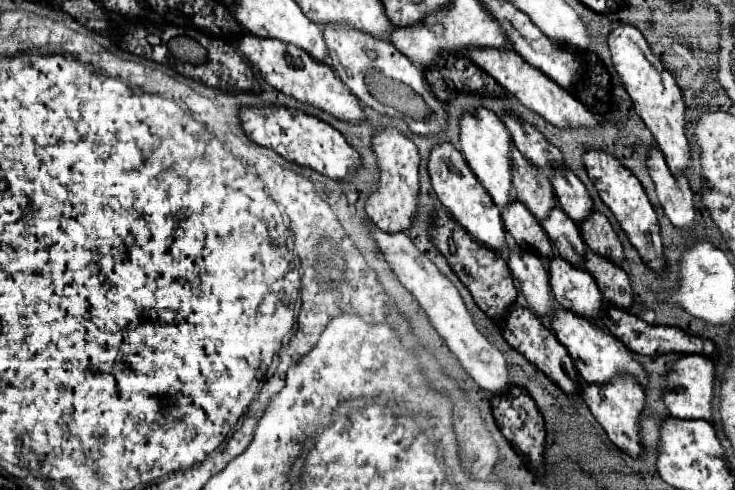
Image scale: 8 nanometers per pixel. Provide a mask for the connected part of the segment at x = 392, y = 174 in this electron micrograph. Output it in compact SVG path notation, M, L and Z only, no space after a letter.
M387 128L381 132L375 132L373 140L373 150L379 158L379 168L381 168L381 180L377 192L367 200L367 214L381 228L383 232L409 232L415 224L417 210L419 210L419 150L417 146L405 138L401 132L395 128Z

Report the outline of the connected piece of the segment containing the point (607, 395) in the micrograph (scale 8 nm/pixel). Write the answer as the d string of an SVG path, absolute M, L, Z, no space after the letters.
M613 380L613 384L605 384L605 388L593 388L593 384L585 384L585 392L581 396L597 422L605 428L609 440L631 458L641 458L645 450L641 438L641 414L645 408L643 388L637 388L637 384L631 380Z

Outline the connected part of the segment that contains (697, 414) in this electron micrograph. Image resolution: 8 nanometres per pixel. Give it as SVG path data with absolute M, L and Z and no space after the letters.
M687 354L683 356L675 368L669 374L667 380L667 392L665 392L665 404L669 404L669 412L675 418L685 420L713 420L713 386L715 386L715 364L707 356L699 354Z

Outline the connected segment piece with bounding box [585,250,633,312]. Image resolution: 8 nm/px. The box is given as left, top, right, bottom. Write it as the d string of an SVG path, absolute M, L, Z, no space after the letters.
M587 250L585 256L585 270L595 278L605 300L609 300L609 304L615 308L629 312L633 304L633 288L629 276L619 266L591 250Z

